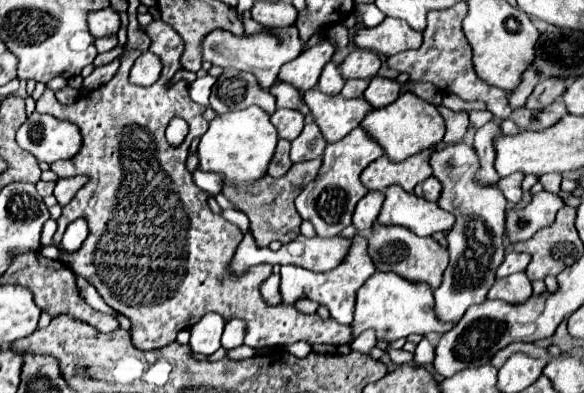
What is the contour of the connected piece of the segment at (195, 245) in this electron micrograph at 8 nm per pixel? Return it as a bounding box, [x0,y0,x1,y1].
[35,20,355,354]

